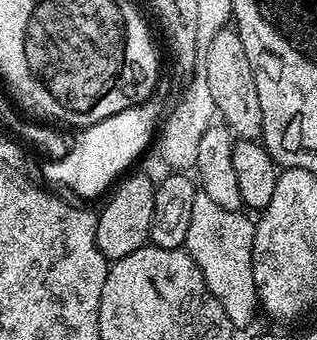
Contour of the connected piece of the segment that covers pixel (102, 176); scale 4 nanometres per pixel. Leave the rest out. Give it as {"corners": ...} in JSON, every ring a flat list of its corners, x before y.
{"corners":[[161,74,154,93,145,102,125,108,124,111,117,112,116,115,109,116,108,119,99,121,95,125,82,127,76,133,78,135,72,137,65,156,61,159,46,157,41,160,39,170,42,176,53,184,69,188,83,198,93,198,103,192,105,194,144,152,150,140,152,143,157,123,163,114,161,107,165,104,170,88,171,82,167,75]]}

